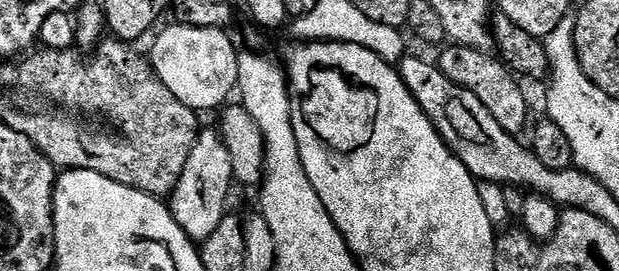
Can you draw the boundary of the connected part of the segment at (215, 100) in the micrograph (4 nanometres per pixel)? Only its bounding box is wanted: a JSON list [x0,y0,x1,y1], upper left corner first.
[148,22,239,110]

